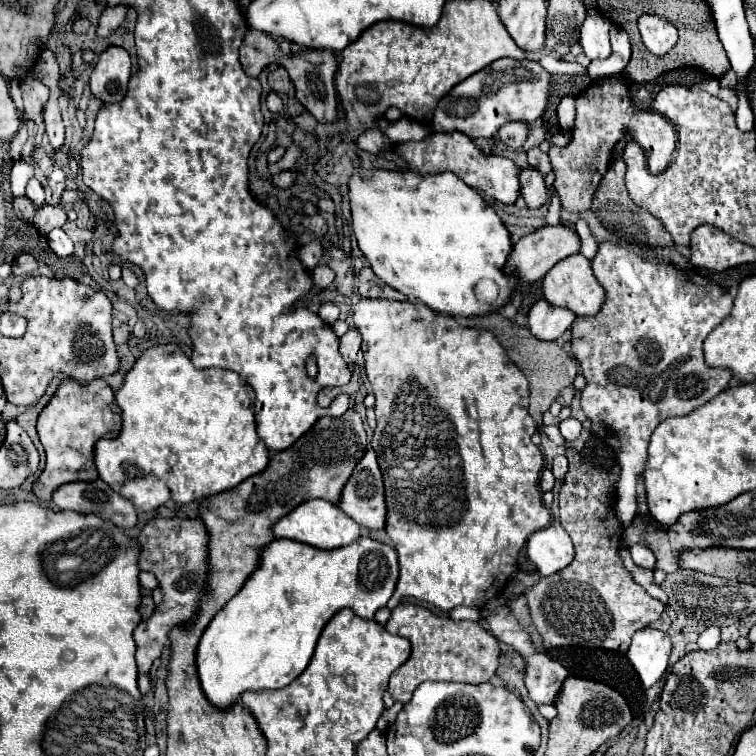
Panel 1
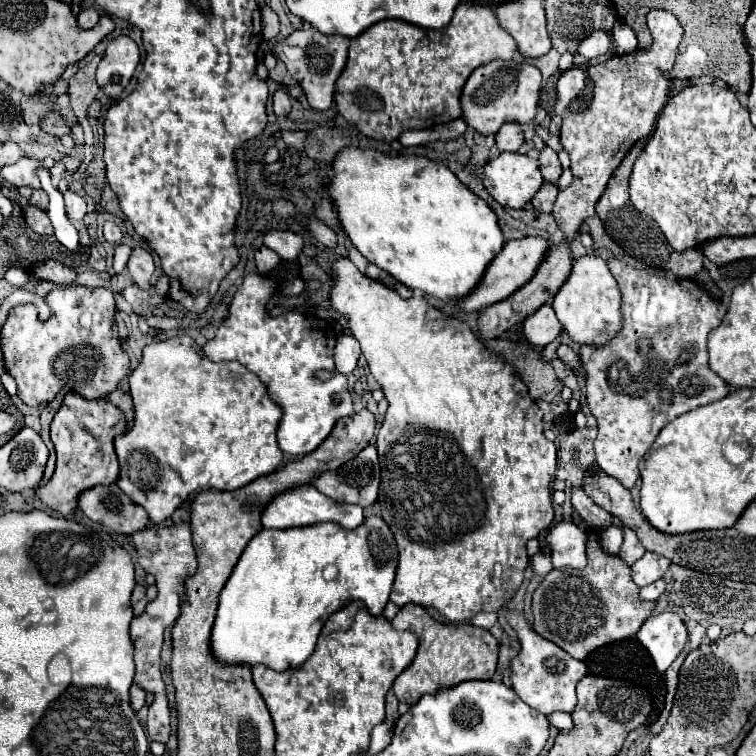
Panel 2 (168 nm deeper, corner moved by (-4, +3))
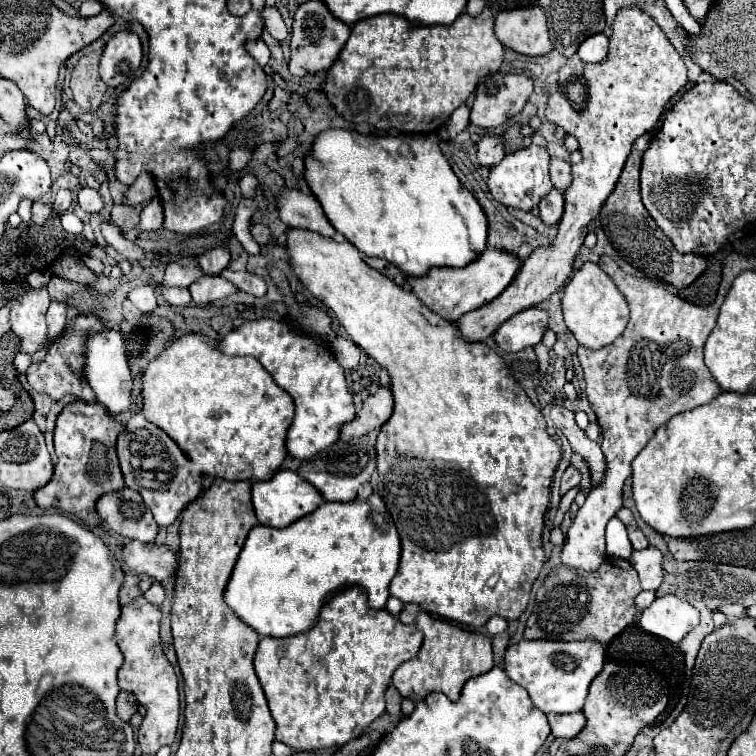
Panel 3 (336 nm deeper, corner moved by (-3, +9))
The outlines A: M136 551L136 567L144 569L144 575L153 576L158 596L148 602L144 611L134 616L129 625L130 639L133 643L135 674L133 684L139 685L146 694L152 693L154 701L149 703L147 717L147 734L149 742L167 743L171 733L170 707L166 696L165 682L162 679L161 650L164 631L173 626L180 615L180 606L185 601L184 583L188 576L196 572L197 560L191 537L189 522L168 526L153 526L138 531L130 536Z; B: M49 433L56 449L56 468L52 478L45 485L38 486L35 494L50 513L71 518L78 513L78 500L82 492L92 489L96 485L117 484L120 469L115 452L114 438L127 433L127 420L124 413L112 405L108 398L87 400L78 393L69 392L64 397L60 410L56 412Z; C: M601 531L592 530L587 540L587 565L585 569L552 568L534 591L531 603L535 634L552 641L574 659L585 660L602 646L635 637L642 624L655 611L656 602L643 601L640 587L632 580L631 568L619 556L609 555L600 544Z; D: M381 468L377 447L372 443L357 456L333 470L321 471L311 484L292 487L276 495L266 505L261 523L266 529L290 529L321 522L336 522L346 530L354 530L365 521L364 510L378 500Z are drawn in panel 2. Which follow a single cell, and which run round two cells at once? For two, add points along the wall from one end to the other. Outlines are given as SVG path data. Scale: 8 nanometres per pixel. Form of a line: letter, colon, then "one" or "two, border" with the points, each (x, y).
A: one
B: one
C: one
D: two, border (310, 485), (315, 486), (337, 502), (355, 503), (364, 508)

